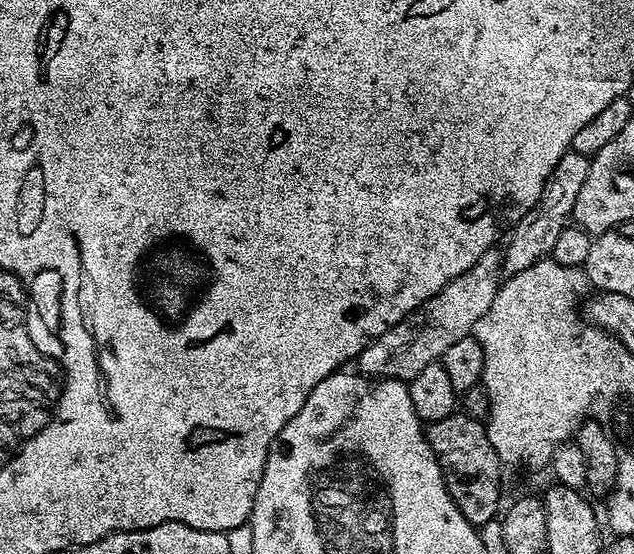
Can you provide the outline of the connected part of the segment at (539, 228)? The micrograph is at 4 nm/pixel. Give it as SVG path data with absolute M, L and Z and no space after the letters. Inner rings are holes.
M571 152L560 156L560 164L556 164L540 200L515 224L505 239L506 250L501 251L501 256L502 268L507 275L524 272L552 254L556 240L571 221L576 196L580 196L580 188L584 188L589 171L590 158L587 155Z

